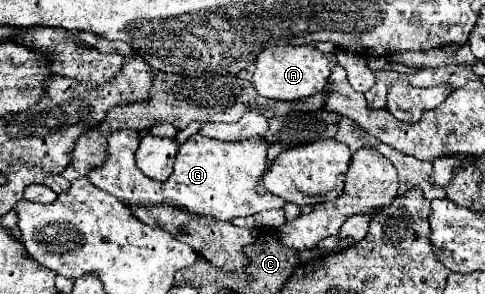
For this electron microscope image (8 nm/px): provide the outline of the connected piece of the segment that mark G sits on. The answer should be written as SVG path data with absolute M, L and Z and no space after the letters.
M124 129L116 131L108 137L108 151L106 151L106 161L90 169L86 173L86 179L102 189L108 191L110 195L118 197L126 205L134 203L168 203L174 207L184 207L190 213L200 213L200 215L212 215L216 219L230 221L234 217L246 217L246 215L256 215L266 209L280 209L284 205L284 199L264 193L260 195L256 191L258 179L262 177L266 169L266 141L262 139L248 139L240 143L226 143L226 141L216 141L208 139L200 133L188 137L178 153L176 153L176 163L170 179L164 183L152 181L146 177L134 161L134 153L140 143L140 131L134 129Z

